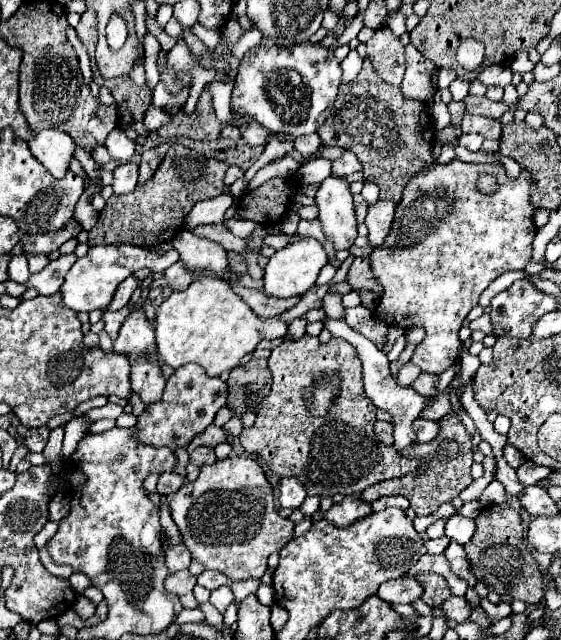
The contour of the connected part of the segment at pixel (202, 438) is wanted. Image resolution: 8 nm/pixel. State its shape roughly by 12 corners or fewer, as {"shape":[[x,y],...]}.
{"shape":[[208,426],[188,444],[188,452],[198,446],[216,448],[226,442],[222,428]]}

